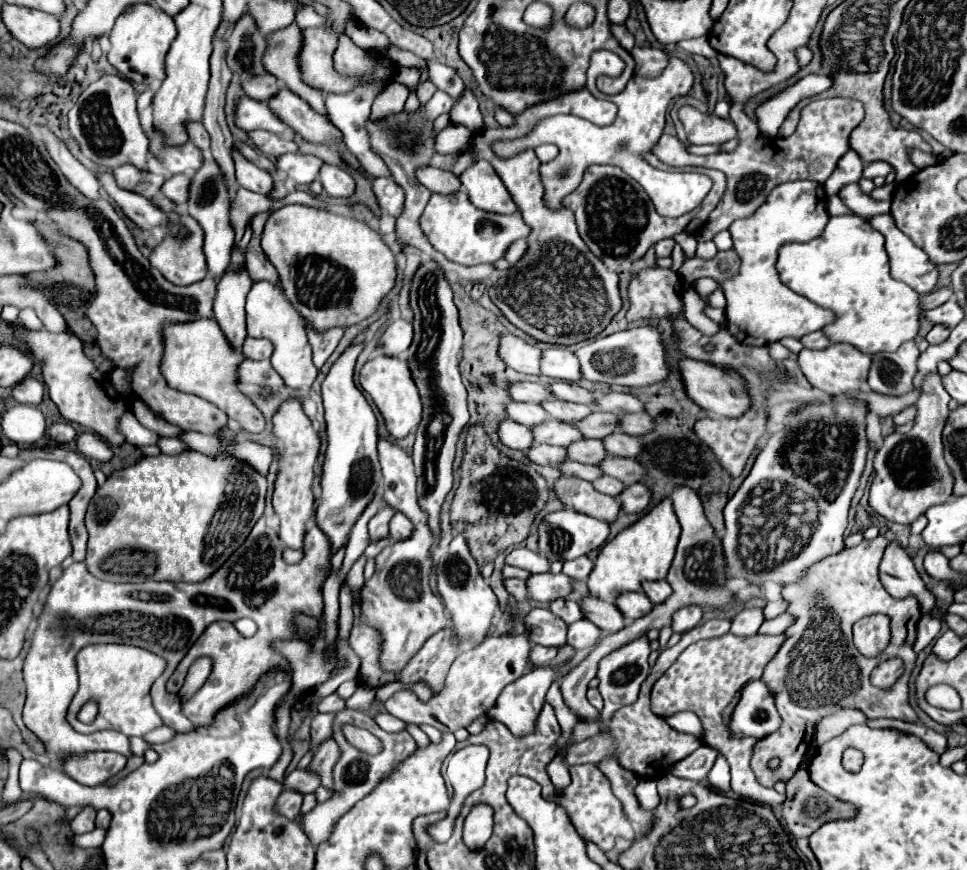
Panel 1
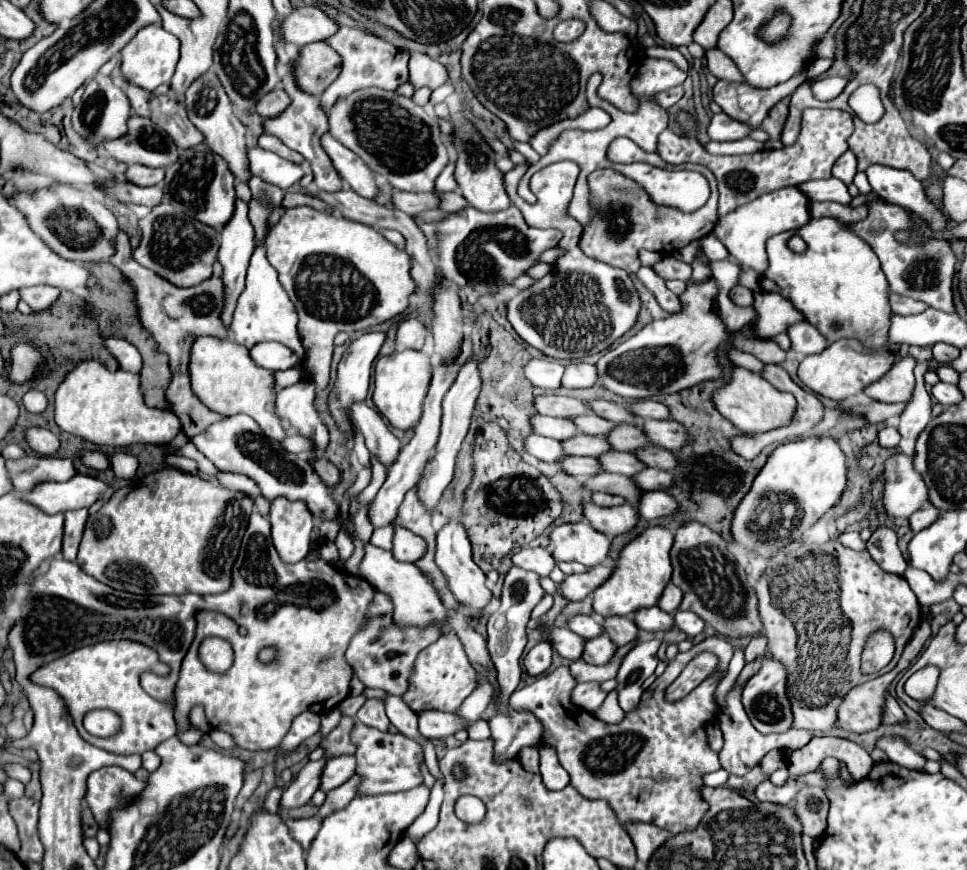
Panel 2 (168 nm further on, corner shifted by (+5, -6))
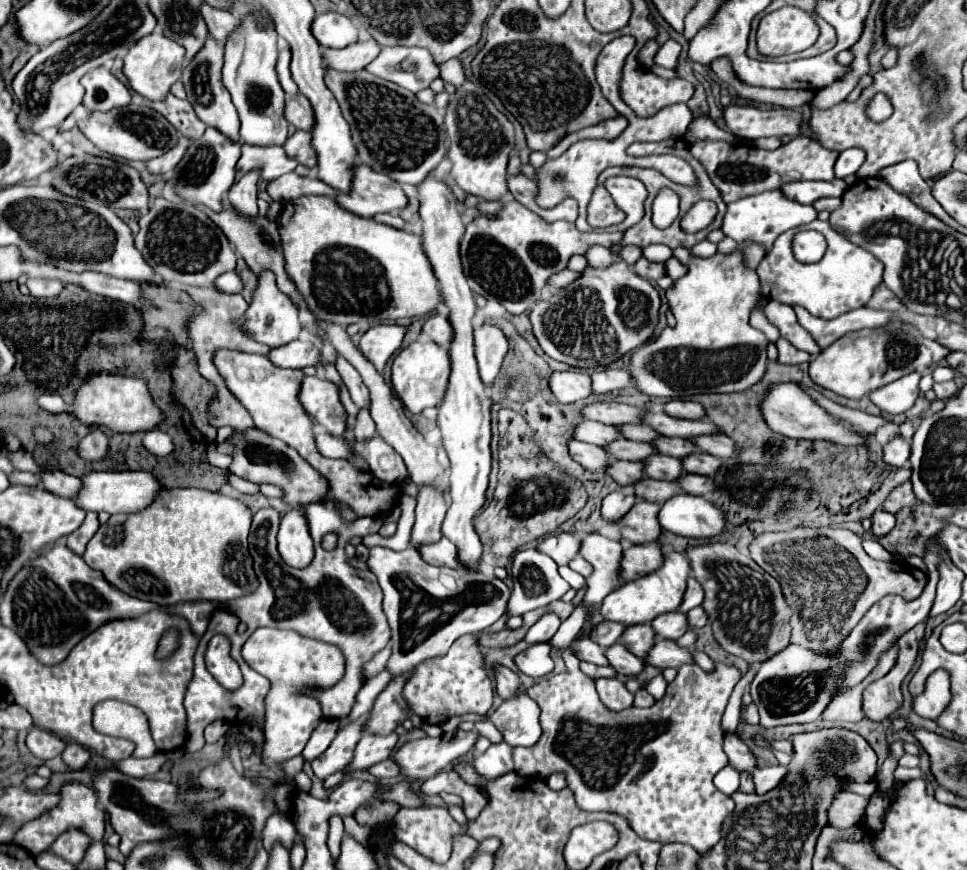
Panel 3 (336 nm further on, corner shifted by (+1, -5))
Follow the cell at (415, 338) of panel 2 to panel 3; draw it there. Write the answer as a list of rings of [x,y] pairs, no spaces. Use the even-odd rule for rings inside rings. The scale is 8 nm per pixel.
[[[441,314],[429,316],[429,318],[425,320],[421,332],[423,332],[429,340],[437,342],[437,344],[443,346],[443,348],[447,348],[447,342],[451,342],[451,326],[447,326],[447,318],[441,316]]]

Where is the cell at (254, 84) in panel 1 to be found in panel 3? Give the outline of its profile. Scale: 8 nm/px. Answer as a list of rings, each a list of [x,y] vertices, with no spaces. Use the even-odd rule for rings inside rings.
[[[303,94],[287,96],[285,108],[283,108],[283,116],[297,130],[311,130],[311,122],[313,122],[311,104],[309,104],[309,100]]]

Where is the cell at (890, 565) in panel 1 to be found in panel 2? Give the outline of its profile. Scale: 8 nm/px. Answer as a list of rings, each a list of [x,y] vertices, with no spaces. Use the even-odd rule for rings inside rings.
[[[879,525],[871,539],[867,541],[867,551],[871,553],[871,557],[889,573],[895,575],[903,575],[903,571],[907,569],[907,561],[903,557],[903,553],[897,547],[897,535],[895,529]]]

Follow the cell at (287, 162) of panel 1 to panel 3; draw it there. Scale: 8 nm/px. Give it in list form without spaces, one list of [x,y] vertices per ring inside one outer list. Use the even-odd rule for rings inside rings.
[[[243,144],[241,158],[237,162],[239,172],[247,174],[251,170],[259,170],[265,182],[273,182],[275,178],[293,172],[295,166],[297,162],[293,158],[287,158],[281,146],[255,146],[255,144]]]

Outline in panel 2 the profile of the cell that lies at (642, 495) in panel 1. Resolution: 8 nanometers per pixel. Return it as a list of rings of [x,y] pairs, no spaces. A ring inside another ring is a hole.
[[[645,491],[641,495],[637,511],[639,511],[639,517],[651,521],[651,519],[659,519],[659,517],[677,515],[679,505],[675,503],[673,495],[669,495],[667,491]]]

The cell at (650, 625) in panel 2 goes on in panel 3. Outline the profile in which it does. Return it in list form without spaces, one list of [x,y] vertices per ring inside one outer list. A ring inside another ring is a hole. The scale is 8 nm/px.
[[[667,612],[667,614],[661,614],[659,618],[655,618],[651,622],[655,634],[659,638],[669,638],[669,640],[677,640],[681,638],[685,632],[687,632],[687,616],[681,614],[681,612]]]

